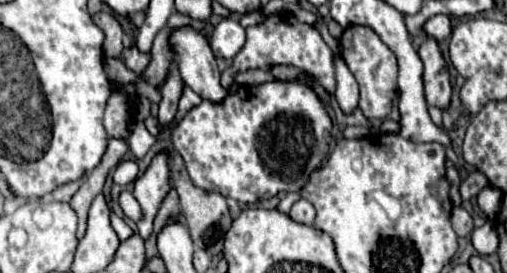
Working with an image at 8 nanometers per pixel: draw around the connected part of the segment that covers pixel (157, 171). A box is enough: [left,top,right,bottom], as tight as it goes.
[134,151,172,239]

